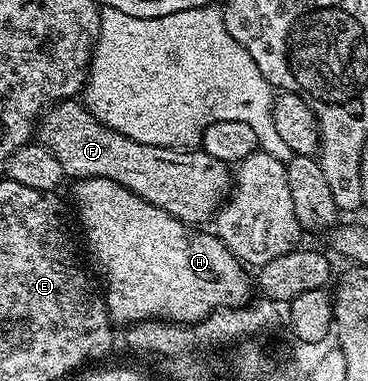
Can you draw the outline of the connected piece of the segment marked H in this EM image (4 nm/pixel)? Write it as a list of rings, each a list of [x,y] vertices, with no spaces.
[[[81,177],[73,185],[76,186],[72,189],[72,197],[80,212],[88,253],[96,260],[97,271],[104,276],[102,296],[113,326],[127,327],[139,321],[166,321],[192,327],[195,321],[207,322],[221,311],[236,311],[243,306],[240,304],[248,297],[249,270],[221,243],[215,232],[200,233],[204,231],[184,225],[162,207],[146,203],[146,199],[110,179]]]

